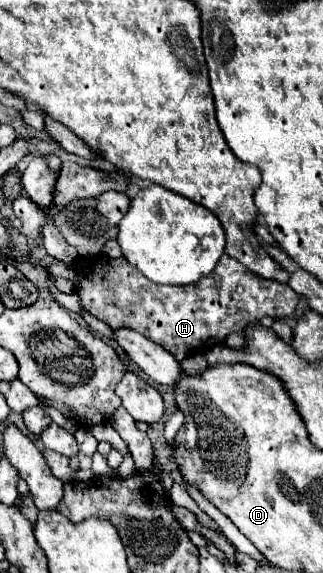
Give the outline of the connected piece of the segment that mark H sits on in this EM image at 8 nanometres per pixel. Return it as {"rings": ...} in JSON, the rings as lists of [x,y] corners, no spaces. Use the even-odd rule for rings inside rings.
{"rings":[[[97,254],[81,258],[75,266],[79,276],[75,292],[87,312],[109,326],[127,326],[137,330],[171,352],[178,361],[223,342],[231,332],[243,332],[249,324],[257,324],[263,316],[291,316],[299,302],[299,294],[295,294],[287,284],[263,280],[227,254],[223,254],[213,272],[201,278],[195,286],[155,284],[123,256],[113,260],[105,254]]]}

